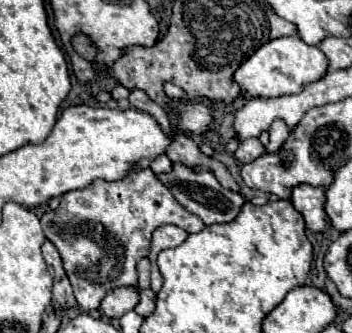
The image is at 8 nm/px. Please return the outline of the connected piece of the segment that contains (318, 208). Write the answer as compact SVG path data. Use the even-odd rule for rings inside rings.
M297 185L291 193L295 209L301 211L307 229L311 229L313 233L325 231L325 227L329 225L327 213L323 209L323 193L325 193L323 187L311 187L311 185Z

